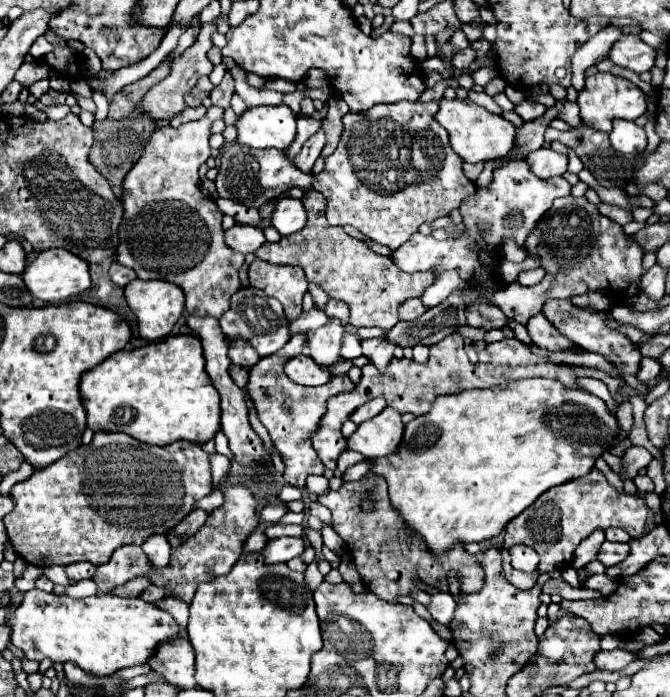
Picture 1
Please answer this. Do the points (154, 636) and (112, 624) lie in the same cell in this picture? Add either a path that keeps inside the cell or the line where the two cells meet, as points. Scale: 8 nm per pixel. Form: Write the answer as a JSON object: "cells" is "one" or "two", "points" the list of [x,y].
{"cells":"one","points":[[134,631]]}

